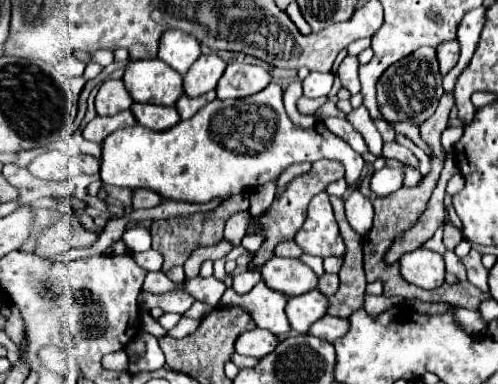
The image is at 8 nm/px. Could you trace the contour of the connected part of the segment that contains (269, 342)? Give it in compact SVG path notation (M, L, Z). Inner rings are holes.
M257 327L257 329L245 331L243 335L239 335L239 339L235 341L235 351L239 355L249 355L249 357L261 359L267 353L271 353L277 347L277 343L279 343L277 335Z

